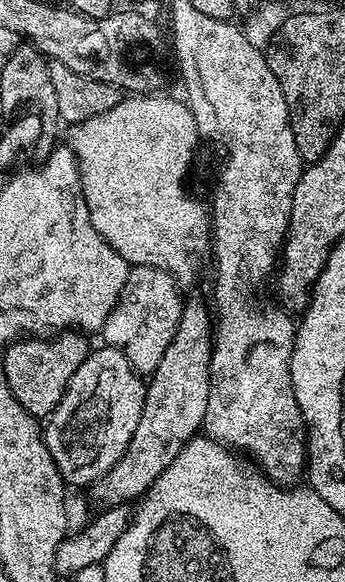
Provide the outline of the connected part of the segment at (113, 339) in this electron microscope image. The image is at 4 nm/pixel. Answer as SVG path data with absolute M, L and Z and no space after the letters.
M150 265L129 266L126 285L114 309L110 309L104 319L103 342L124 354L140 376L151 376L152 371L158 369L158 361L162 361L162 353L166 353L170 341L174 341L183 308L181 288L171 273Z

